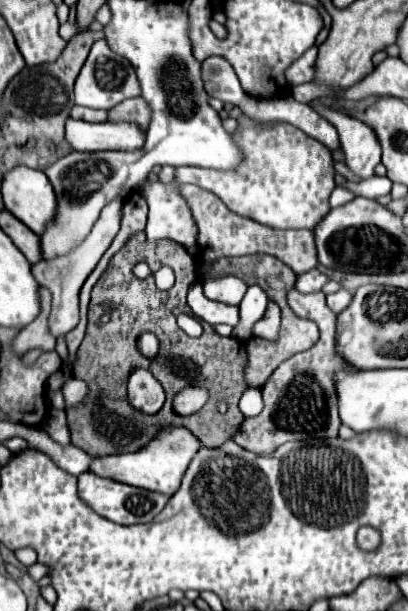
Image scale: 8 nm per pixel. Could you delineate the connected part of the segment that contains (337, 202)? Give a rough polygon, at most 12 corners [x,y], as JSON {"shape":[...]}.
{"shape":[[334,188],[330,206],[342,204],[356,198],[354,192]]}

